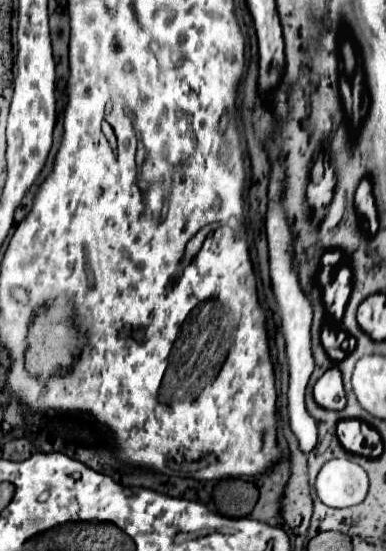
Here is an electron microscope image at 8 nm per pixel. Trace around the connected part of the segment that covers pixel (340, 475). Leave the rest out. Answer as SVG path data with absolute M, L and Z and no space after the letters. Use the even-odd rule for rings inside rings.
M331 459L317 475L315 491L319 499L329 507L351 507L367 495L367 473L351 459Z

